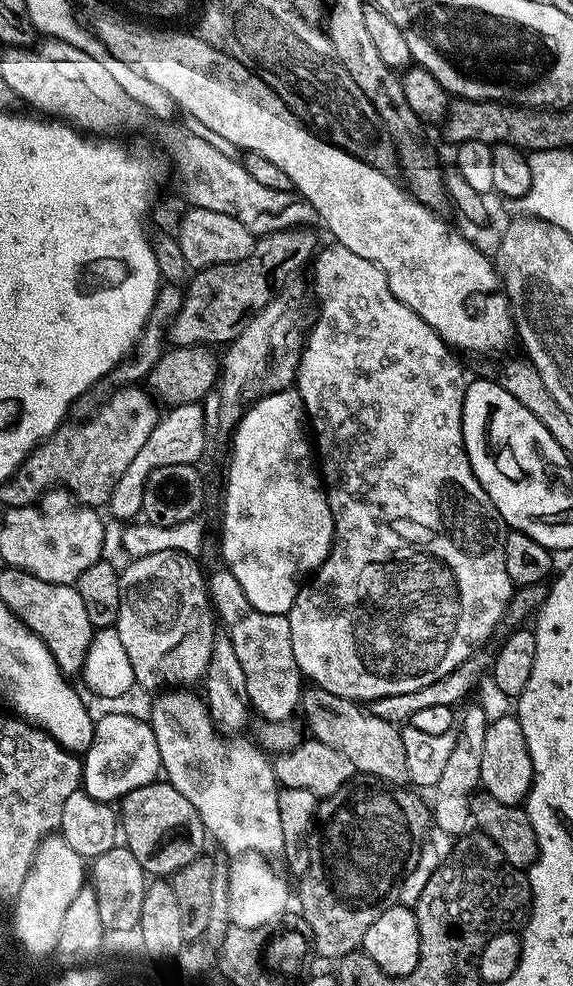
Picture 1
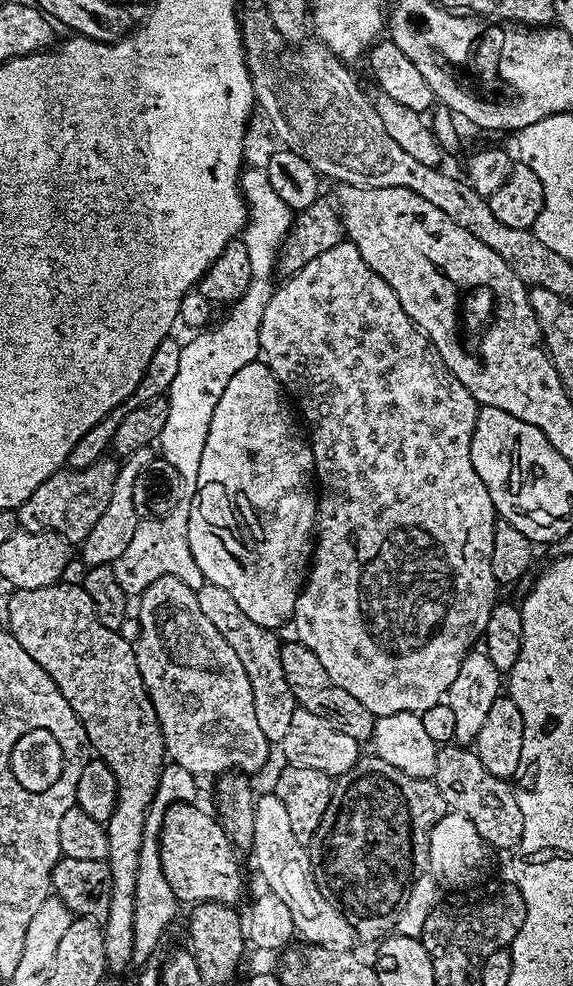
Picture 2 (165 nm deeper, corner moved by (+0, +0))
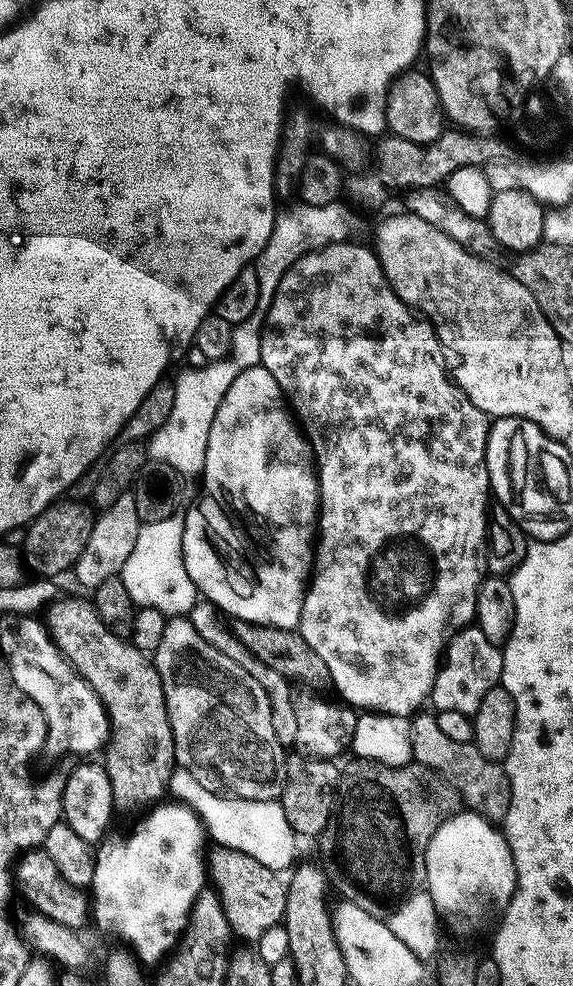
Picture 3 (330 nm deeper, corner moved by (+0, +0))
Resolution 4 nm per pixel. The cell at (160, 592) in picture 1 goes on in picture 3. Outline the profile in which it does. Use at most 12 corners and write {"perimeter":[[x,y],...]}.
{"perimeter":[[167,621],[154,653],[175,763],[279,801],[286,748],[258,678]]}

